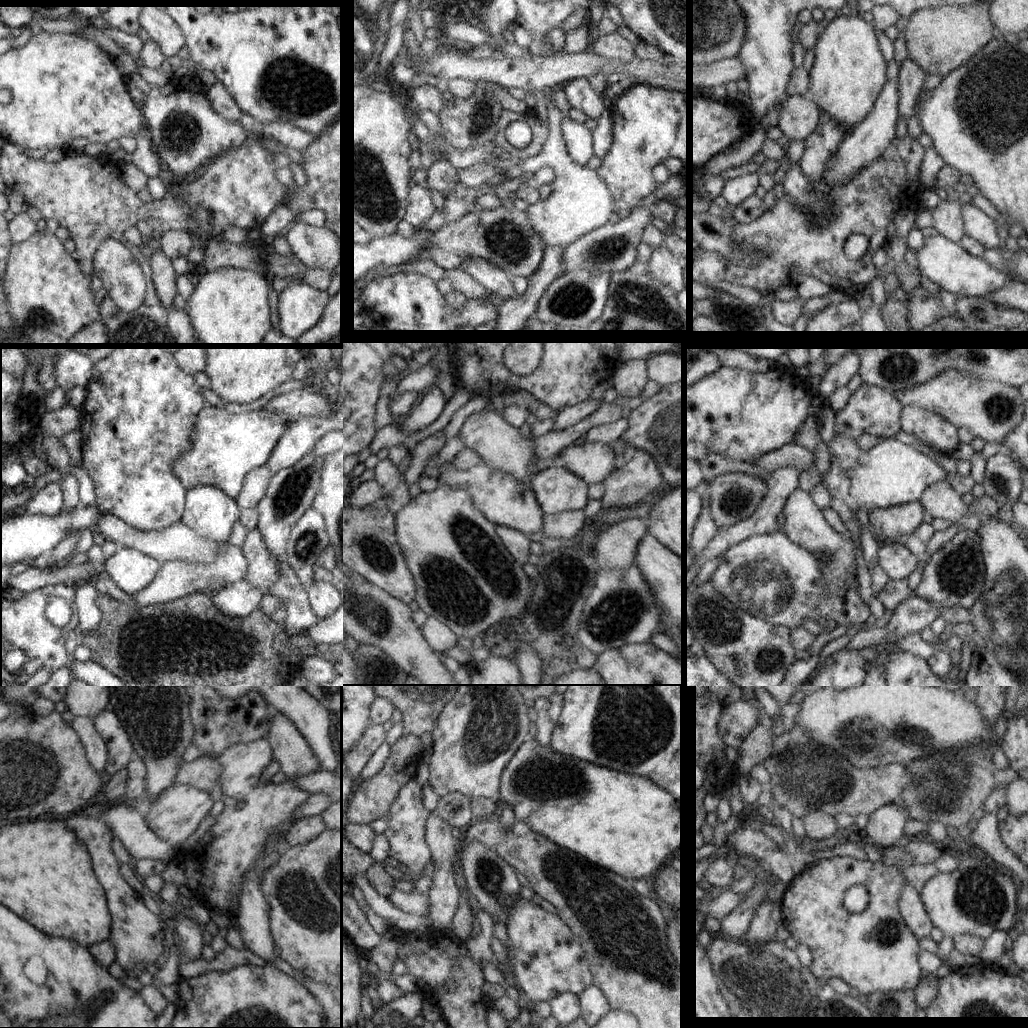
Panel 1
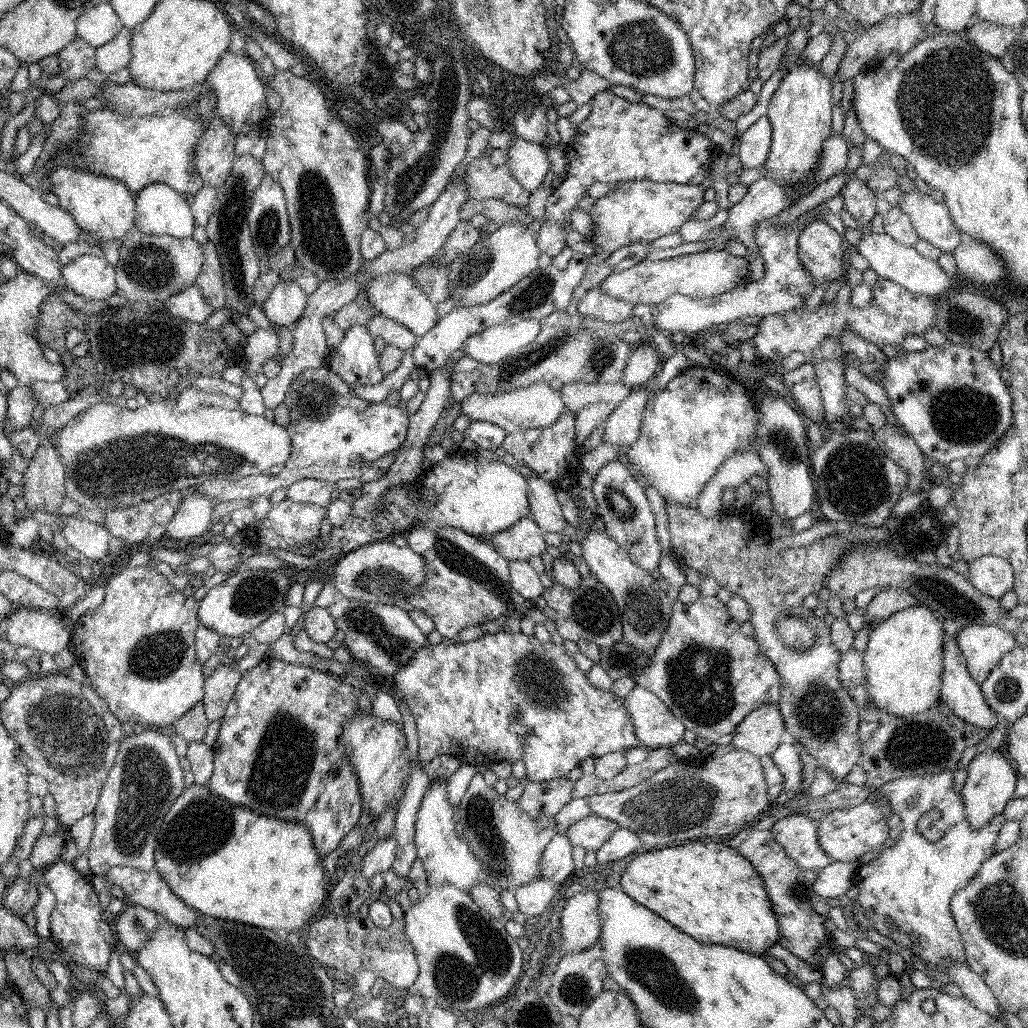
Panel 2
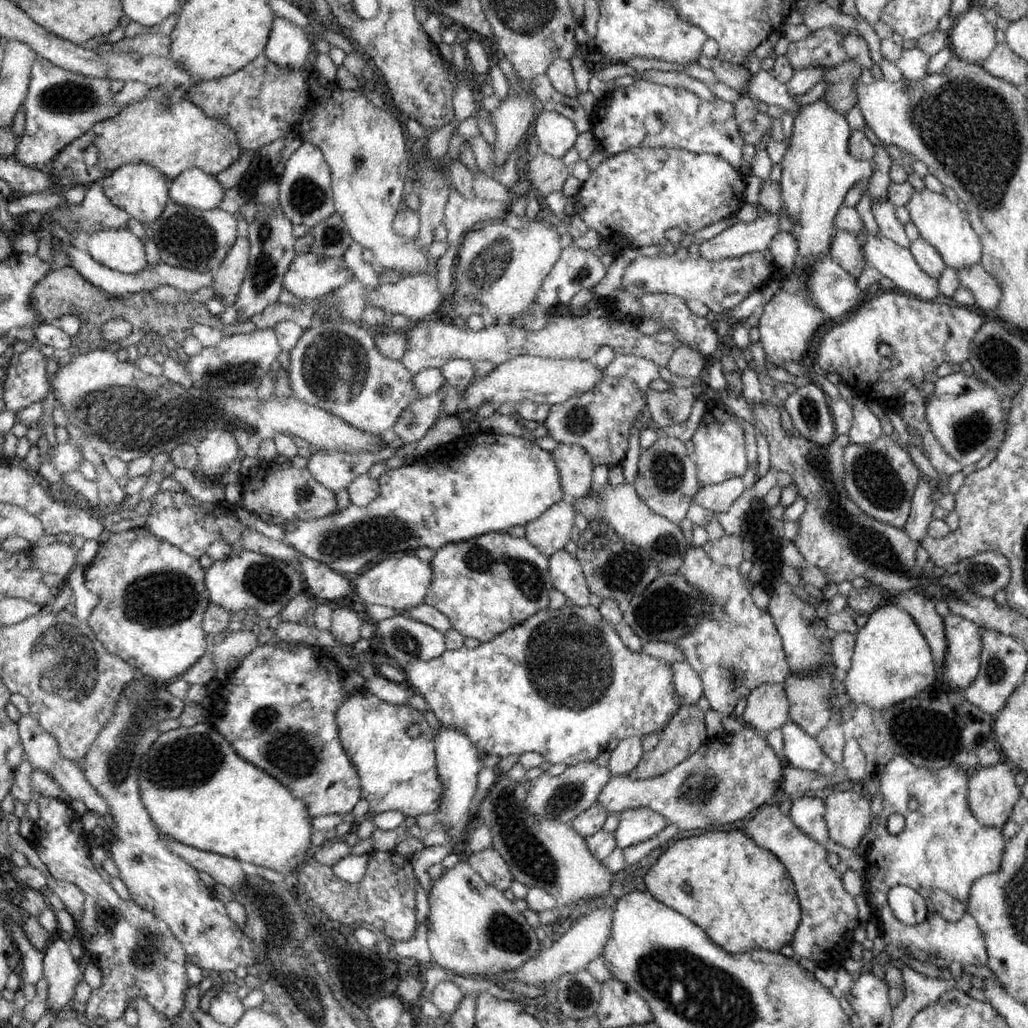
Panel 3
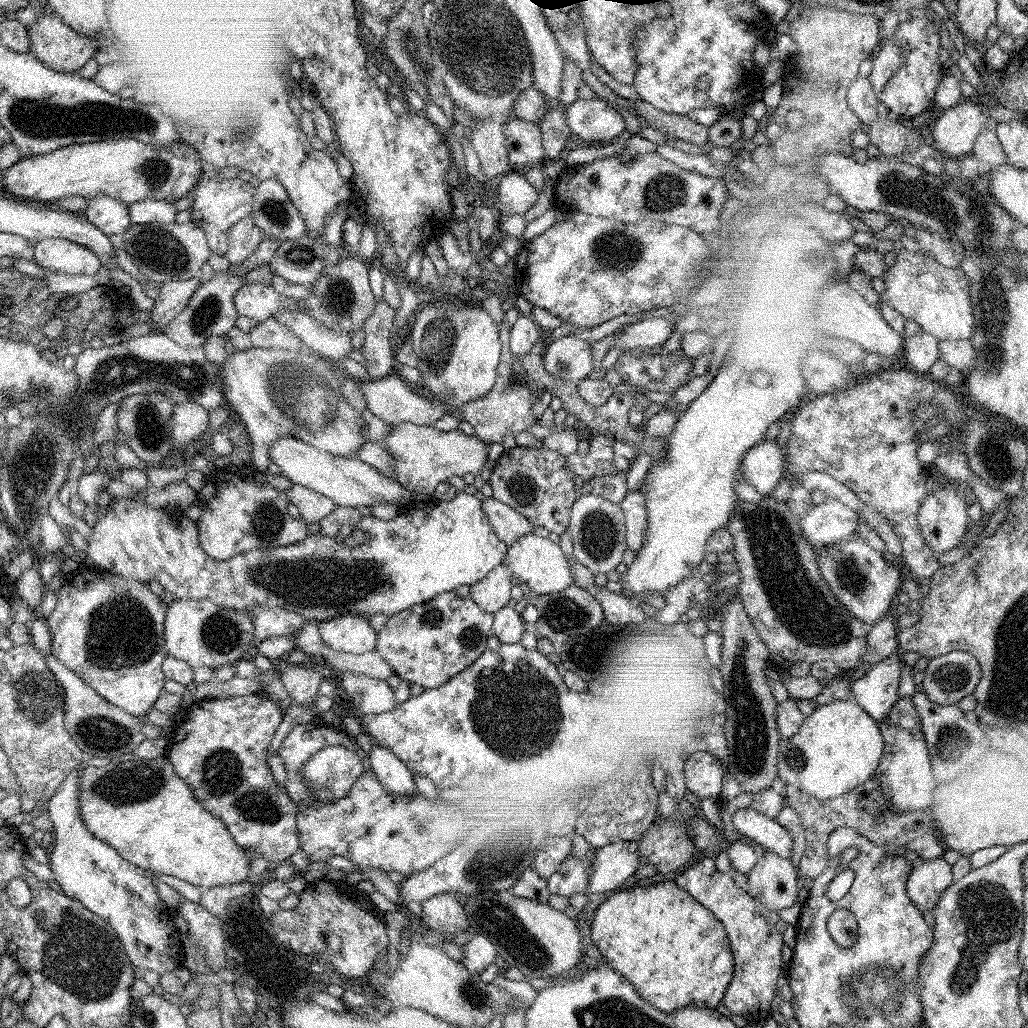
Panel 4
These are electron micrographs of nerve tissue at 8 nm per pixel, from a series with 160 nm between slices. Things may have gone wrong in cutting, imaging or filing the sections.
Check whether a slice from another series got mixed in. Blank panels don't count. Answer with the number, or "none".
none

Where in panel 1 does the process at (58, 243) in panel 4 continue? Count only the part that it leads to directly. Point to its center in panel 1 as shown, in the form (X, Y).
(133, 571)

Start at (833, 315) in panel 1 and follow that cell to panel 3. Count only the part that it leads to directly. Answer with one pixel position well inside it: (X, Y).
(921, 334)

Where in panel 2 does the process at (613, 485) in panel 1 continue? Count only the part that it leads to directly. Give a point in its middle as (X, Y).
(623, 844)

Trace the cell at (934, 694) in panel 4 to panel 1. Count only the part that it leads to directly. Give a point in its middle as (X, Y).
(316, 247)

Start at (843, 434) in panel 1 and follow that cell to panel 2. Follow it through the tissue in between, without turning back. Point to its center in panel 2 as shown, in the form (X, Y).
(482, 435)

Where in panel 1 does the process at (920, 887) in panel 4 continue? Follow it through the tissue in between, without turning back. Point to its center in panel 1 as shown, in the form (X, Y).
(297, 757)

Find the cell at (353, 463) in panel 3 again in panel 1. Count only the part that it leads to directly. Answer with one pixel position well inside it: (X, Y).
(1023, 797)

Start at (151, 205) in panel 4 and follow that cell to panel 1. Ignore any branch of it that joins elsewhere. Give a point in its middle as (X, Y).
(212, 512)

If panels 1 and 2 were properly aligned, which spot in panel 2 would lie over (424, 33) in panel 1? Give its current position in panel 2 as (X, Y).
(373, 56)

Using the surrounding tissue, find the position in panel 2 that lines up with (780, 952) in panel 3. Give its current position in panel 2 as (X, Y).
(755, 954)

